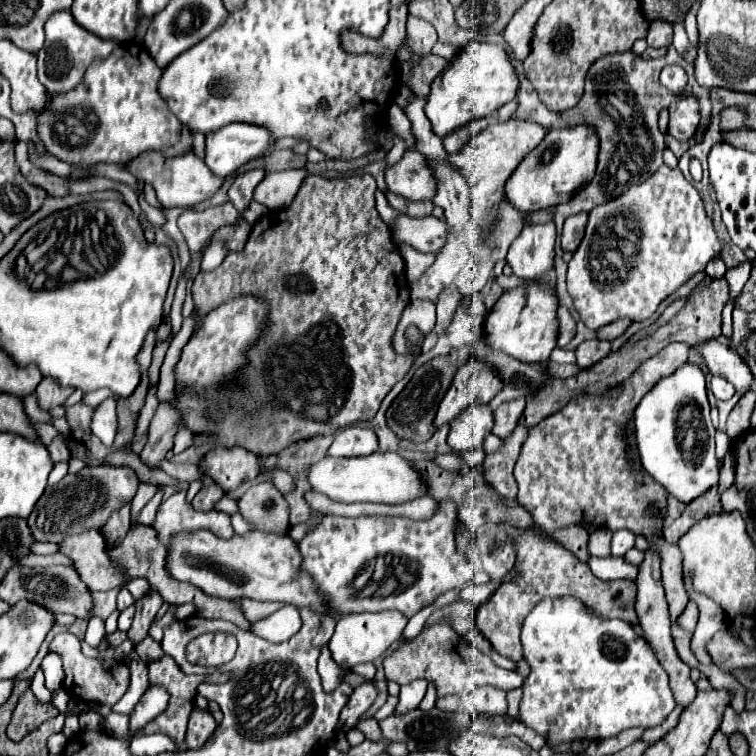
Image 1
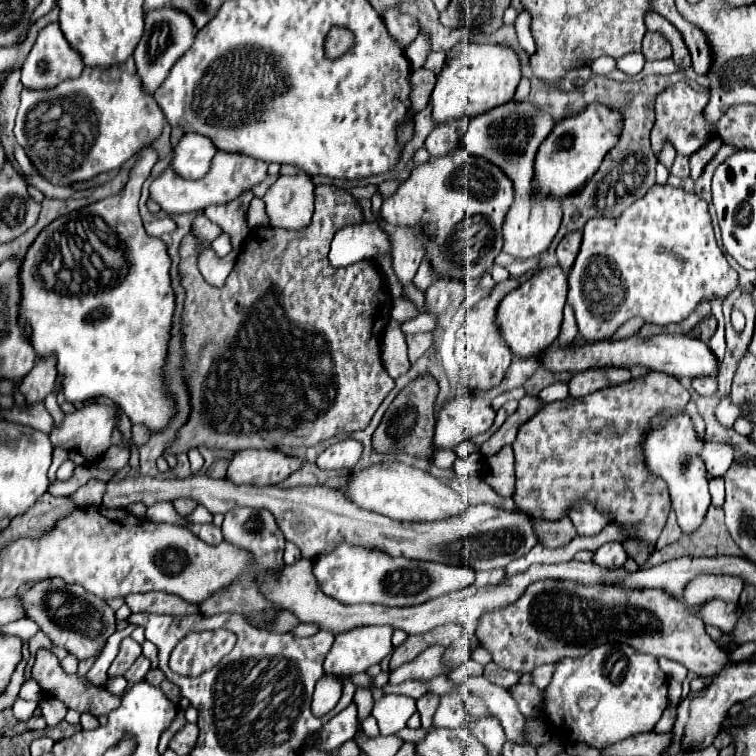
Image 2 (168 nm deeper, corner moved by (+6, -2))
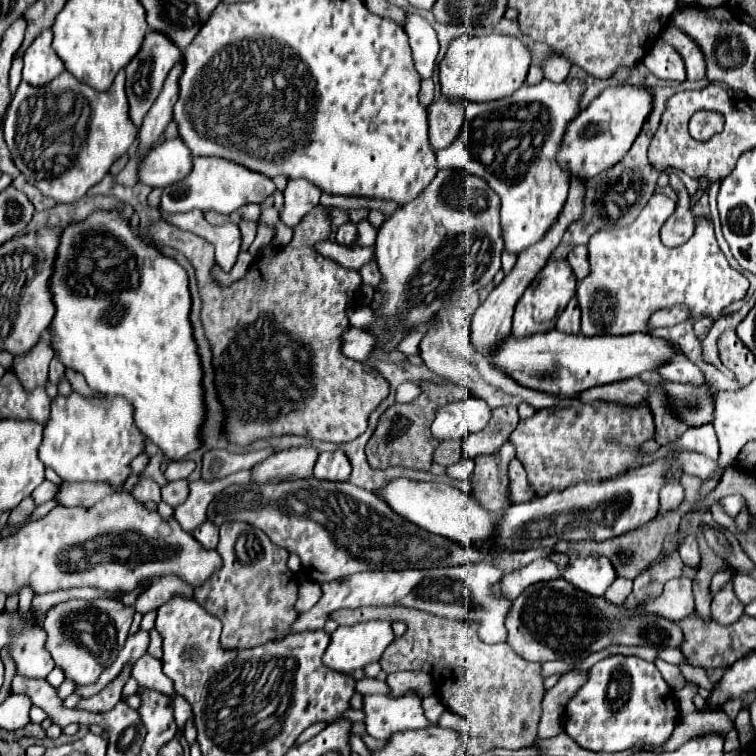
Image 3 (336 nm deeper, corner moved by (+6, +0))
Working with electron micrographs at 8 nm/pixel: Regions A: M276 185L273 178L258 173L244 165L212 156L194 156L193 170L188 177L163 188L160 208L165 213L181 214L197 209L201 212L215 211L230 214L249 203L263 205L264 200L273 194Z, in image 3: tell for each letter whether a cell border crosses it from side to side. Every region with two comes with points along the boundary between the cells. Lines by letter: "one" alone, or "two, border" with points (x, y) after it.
A: one

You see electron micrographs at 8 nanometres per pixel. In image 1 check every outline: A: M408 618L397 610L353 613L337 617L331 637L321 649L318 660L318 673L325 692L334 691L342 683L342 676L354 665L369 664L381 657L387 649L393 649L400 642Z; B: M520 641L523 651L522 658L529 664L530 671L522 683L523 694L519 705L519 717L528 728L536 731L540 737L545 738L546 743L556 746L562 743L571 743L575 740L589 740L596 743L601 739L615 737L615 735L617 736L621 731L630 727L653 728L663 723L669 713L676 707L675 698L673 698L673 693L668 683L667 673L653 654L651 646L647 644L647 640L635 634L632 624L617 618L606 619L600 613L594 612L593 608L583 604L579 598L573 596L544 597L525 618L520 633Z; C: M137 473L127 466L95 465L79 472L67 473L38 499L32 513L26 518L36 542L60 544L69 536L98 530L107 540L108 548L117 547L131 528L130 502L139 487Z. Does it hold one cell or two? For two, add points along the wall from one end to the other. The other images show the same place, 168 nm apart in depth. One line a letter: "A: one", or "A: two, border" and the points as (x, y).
A: two, border (328, 644), (327, 646), (333, 661), (339, 667), (346, 670)
B: one
C: two, border (129, 503), (127, 502), (115, 511), (101, 530)

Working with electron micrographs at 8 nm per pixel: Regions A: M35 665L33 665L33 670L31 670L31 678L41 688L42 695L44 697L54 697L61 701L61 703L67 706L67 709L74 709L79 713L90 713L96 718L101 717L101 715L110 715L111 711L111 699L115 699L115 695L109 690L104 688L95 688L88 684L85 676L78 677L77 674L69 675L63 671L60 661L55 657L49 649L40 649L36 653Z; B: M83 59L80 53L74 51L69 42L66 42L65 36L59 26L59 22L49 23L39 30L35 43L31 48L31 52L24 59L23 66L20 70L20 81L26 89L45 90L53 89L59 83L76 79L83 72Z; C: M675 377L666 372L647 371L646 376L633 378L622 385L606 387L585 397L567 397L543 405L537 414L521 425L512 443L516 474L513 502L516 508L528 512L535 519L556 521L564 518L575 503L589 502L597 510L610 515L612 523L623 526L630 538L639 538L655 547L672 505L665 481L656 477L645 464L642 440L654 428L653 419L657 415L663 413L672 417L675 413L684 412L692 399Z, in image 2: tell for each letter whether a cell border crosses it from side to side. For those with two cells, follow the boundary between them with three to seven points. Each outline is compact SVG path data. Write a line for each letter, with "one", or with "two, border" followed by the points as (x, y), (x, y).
A: one
B: one
C: one

